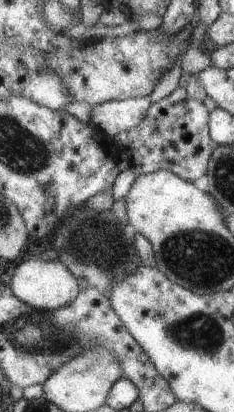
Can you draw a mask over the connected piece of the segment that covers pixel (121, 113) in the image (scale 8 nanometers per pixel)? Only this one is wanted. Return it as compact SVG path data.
M148 96L101 103L93 106L88 123L101 134L117 136L120 131L136 127L148 115L150 105Z

